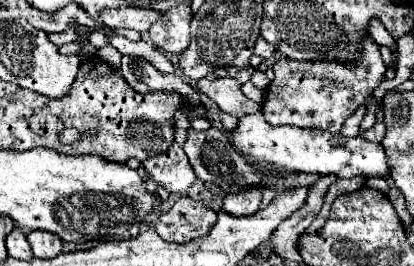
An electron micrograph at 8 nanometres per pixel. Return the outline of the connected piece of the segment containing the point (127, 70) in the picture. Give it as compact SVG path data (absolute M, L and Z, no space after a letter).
M123 56L119 70L127 84L139 94L167 90L185 96L189 102L199 102L199 92L193 90L193 86L189 86L181 76L163 74L139 56Z

